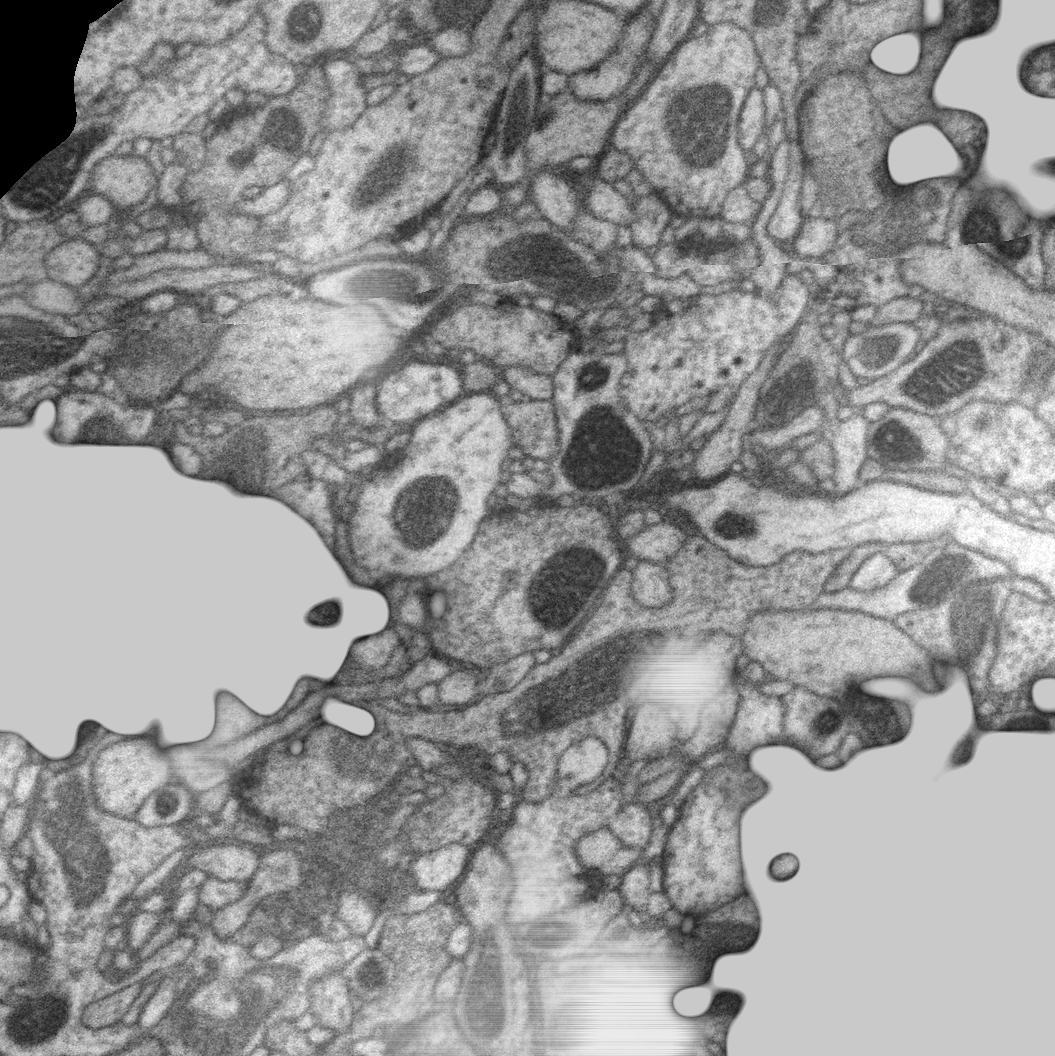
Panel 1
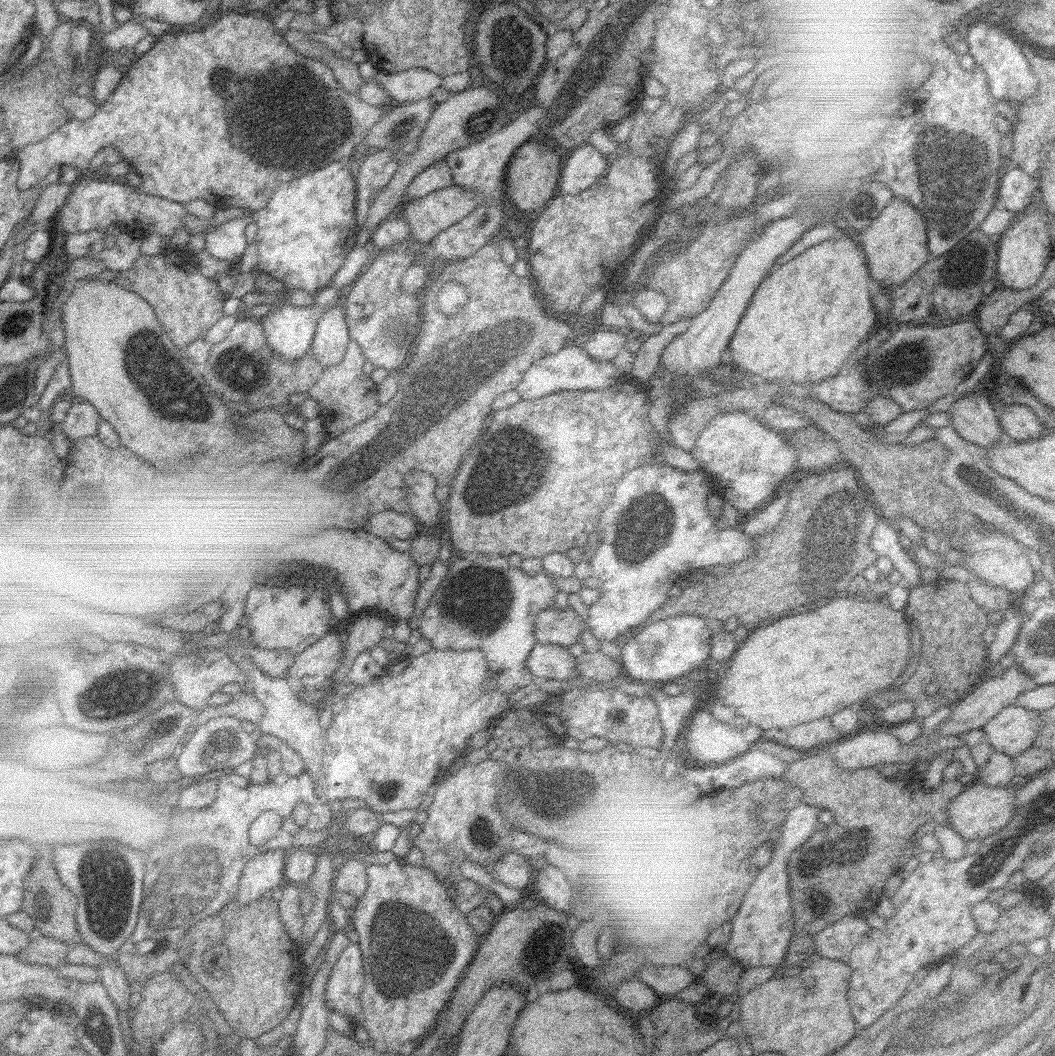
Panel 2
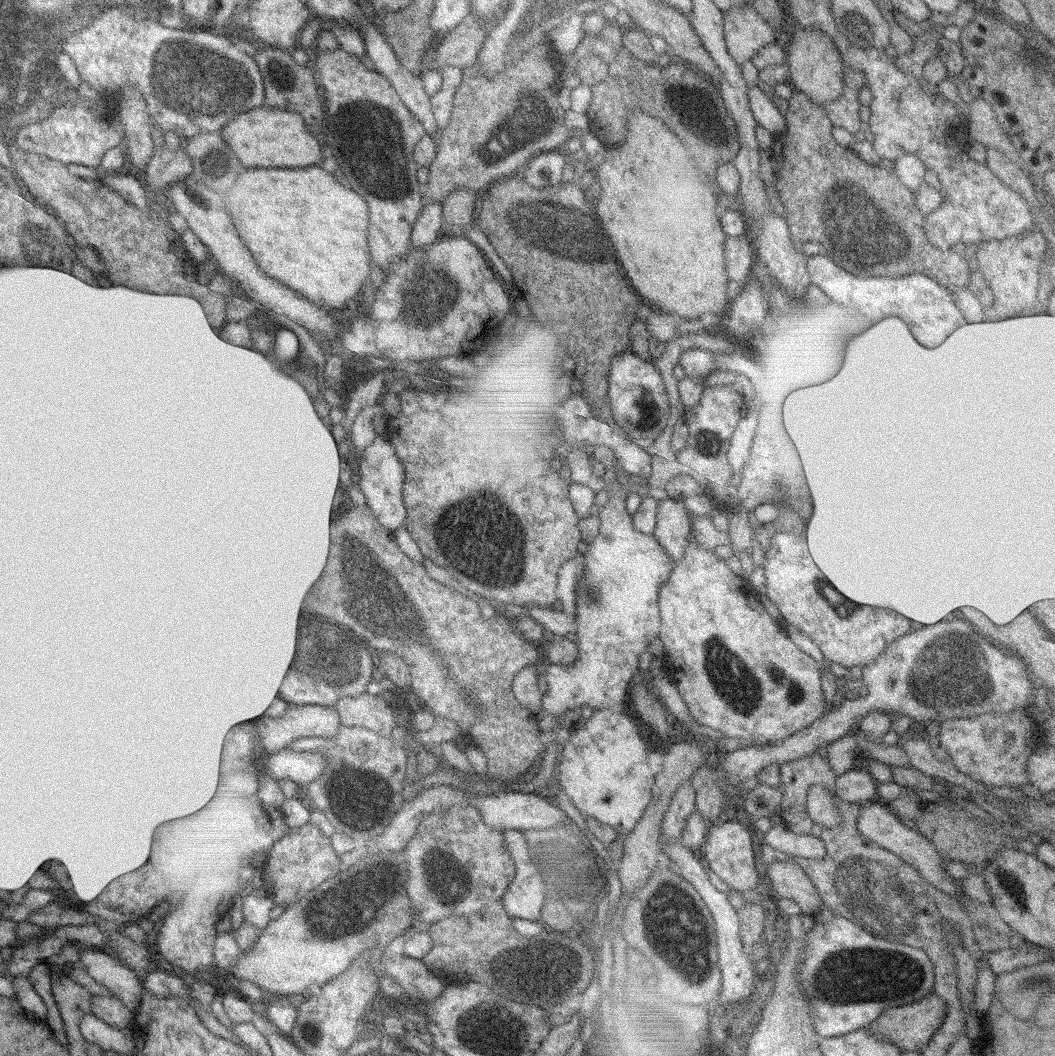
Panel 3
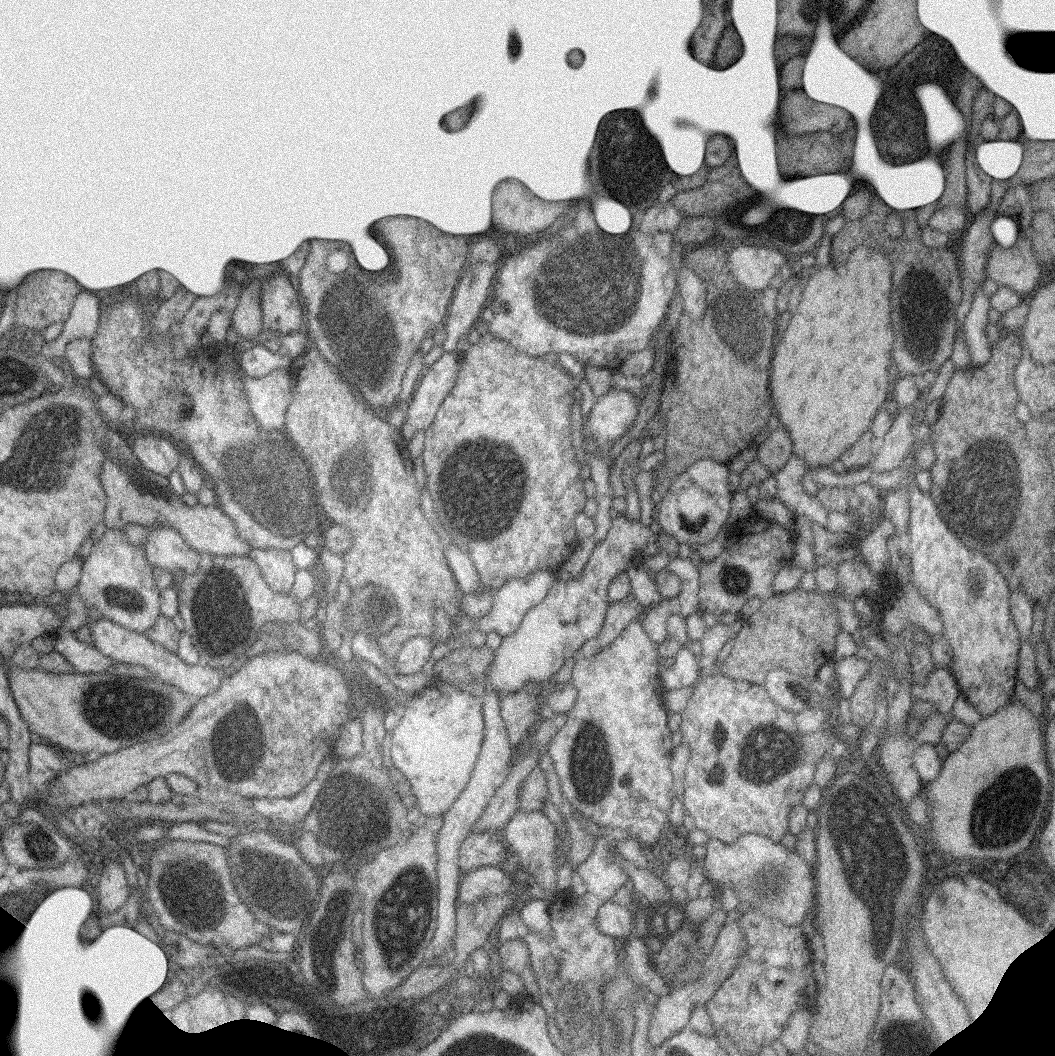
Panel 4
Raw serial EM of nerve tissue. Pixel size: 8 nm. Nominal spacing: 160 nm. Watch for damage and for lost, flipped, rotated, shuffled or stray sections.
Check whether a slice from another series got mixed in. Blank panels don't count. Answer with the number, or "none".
none

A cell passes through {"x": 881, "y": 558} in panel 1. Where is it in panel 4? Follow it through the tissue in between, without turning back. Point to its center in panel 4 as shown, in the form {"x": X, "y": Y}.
{"x": 293, "y": 811}

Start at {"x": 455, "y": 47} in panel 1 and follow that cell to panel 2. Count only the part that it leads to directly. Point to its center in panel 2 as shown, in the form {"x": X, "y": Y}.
{"x": 635, "y": 997}

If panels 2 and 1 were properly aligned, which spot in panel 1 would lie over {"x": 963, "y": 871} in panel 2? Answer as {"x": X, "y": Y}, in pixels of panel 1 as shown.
{"x": 132, "y": 127}

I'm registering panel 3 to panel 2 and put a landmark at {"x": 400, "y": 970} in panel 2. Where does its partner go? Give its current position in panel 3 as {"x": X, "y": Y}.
{"x": 975, "y": 685}

